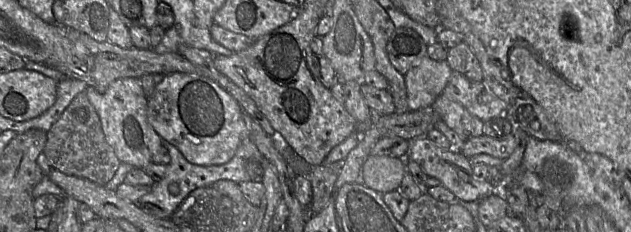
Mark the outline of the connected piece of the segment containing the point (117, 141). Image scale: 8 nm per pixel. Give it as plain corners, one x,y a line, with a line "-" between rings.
131,77
117,79
110,84
104,93
100,93
90,86
85,92
100,118
105,140
119,161
139,169
152,162
154,153
161,146
164,146
164,140
148,120
148,97
143,90
140,79

